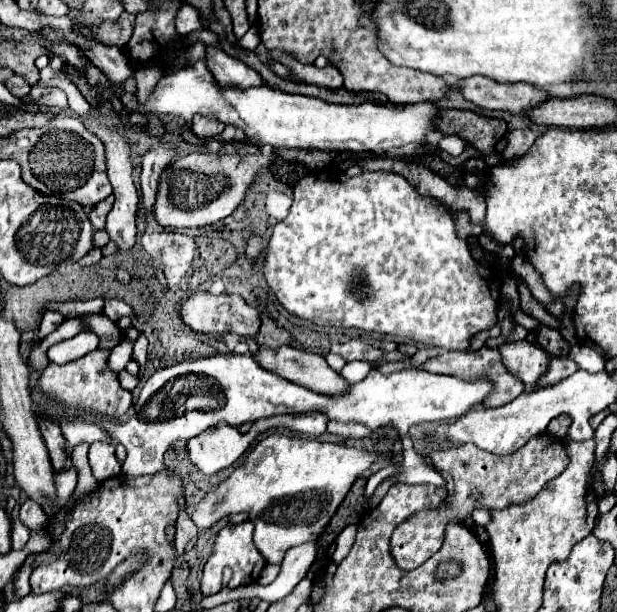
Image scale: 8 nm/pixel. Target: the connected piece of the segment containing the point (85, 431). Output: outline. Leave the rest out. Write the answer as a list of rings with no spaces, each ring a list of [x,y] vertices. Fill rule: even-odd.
[[[61,417],[59,419],[59,425],[63,429],[63,435],[67,439],[67,443],[71,447],[75,447],[77,443],[81,441],[87,441],[87,443],[95,443],[95,441],[107,441],[107,443],[113,443],[105,433],[103,429],[99,429],[97,425],[93,423],[87,423],[87,421],[81,421],[81,419],[65,419]]]

